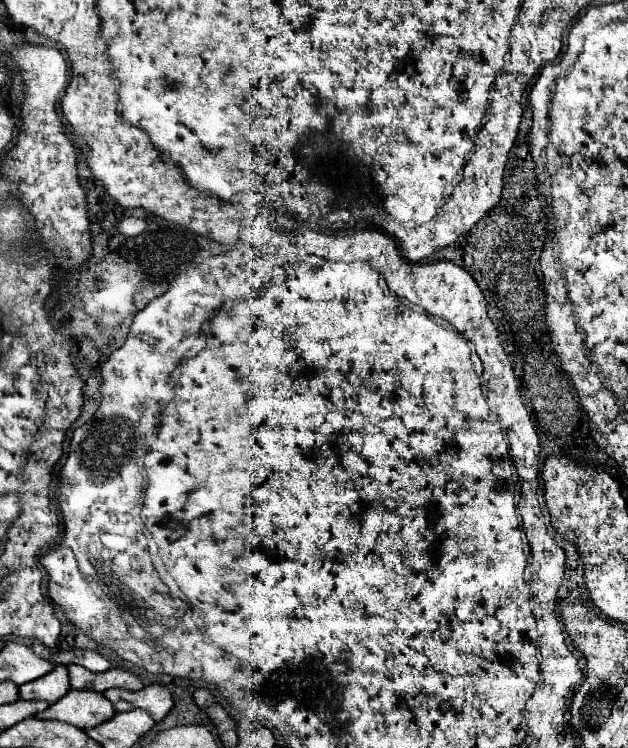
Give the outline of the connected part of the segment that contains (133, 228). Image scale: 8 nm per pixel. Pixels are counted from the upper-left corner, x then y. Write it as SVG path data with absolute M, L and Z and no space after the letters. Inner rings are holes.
M129 216L129 218L119 220L117 230L119 230L121 234L125 234L125 236L139 236L139 234L142 234L143 230L145 230L145 226L147 226L147 222L145 222L143 218Z

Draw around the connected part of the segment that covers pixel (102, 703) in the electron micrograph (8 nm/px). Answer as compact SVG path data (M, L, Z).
M69 690L69 694L65 694L61 700L57 700L45 712L35 717L43 720L59 720L87 730L101 722L111 720L113 716L115 710L103 694L91 690Z

